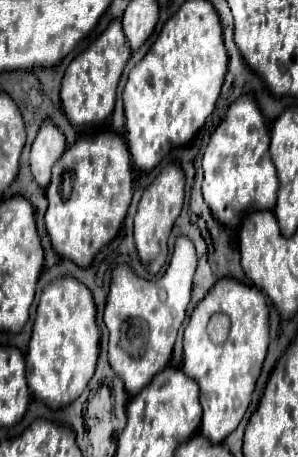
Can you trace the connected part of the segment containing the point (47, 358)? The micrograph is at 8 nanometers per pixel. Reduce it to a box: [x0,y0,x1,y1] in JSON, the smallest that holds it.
[26,276,100,408]

